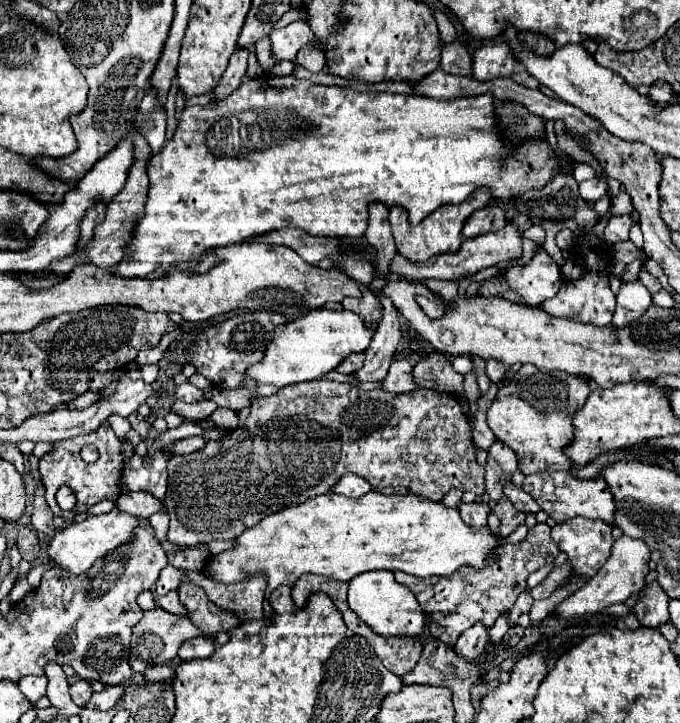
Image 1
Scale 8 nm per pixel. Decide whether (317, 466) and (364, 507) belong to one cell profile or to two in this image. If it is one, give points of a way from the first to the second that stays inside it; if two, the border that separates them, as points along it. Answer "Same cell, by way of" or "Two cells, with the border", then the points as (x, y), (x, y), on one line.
Two cells, with the border (259, 521), (264, 519), (265, 516), (276, 513), (276, 511), (305, 503), (314, 497), (332, 492)

